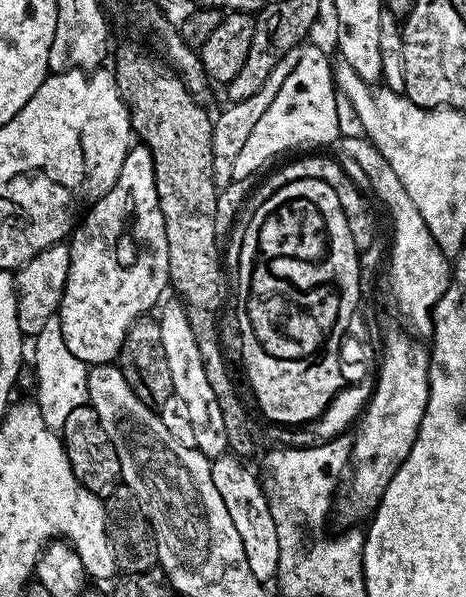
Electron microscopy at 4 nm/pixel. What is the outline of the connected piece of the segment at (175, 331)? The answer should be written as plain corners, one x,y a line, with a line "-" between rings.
164,302
163,312
157,315
161,329
161,345
165,345
165,361
169,361
169,373
175,386
173,394
181,397
181,401
185,401
193,424
195,448
214,461
229,451
225,417
221,417
221,405
217,405
217,397
213,397
209,377
205,377
205,365
201,365
201,349
197,349
197,337
193,337
193,325
189,325
187,311
183,308
182,302
174,302

